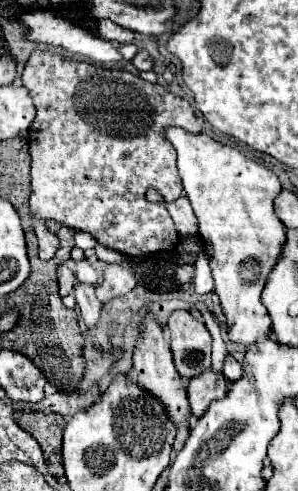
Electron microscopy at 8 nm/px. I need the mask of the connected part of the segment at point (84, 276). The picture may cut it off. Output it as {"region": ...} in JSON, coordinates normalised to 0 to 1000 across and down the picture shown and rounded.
{"region":[[[265,534],[258,546],[252,546],[252,562],[265,574],[285,574],[285,578],[326,578],[326,554],[319,546],[299,538],[299,534]]]}

